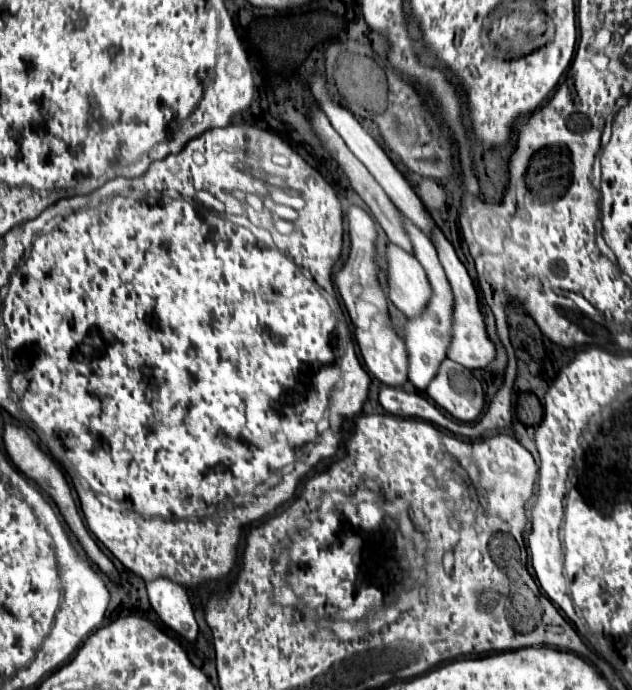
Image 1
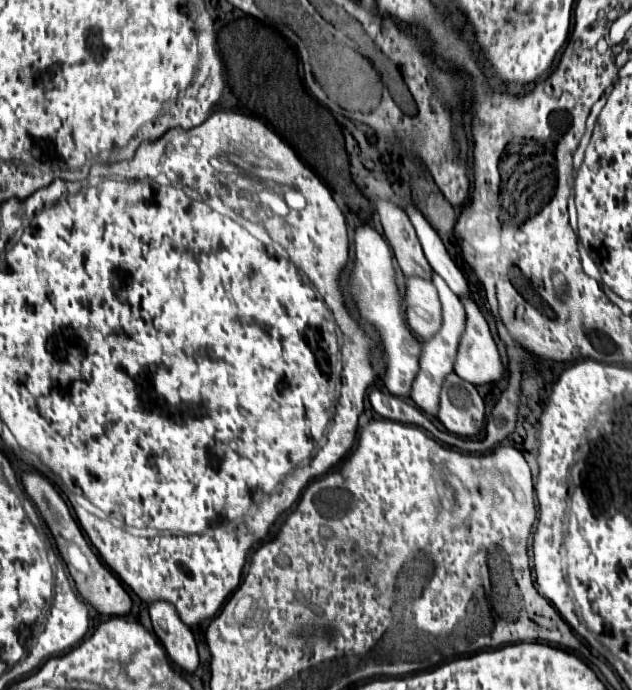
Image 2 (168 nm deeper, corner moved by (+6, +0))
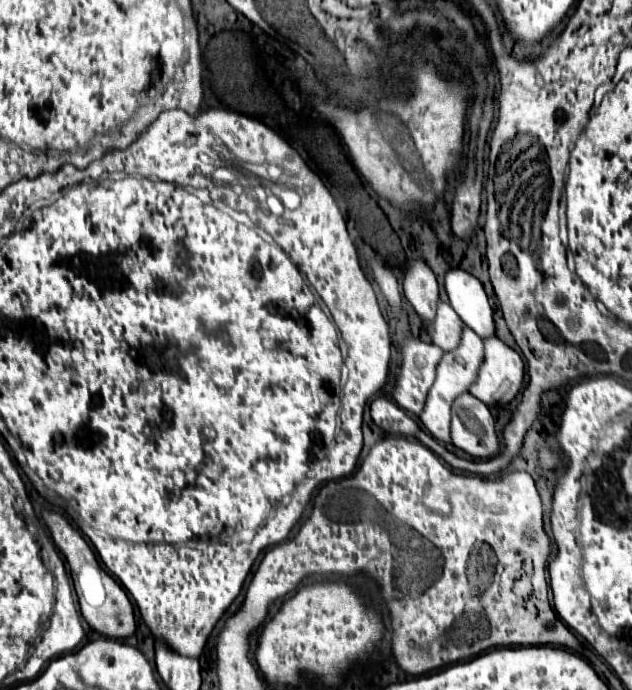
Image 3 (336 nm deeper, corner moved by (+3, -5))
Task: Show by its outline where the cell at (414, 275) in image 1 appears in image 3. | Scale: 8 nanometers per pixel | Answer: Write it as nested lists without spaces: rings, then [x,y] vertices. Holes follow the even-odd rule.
[[[440,300],[436,318],[426,322],[426,332],[436,346],[440,346],[442,350],[452,350],[460,342],[462,320],[456,316],[456,312],[450,304]]]

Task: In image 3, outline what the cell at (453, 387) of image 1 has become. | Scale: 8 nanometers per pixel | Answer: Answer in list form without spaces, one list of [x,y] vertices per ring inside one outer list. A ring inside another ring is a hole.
[[[470,392],[460,394],[452,404],[452,444],[474,458],[490,458],[498,452],[498,436],[488,406]]]

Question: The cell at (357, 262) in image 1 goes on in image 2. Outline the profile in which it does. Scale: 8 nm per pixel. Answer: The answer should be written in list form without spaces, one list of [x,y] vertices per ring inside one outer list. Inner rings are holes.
[[[359,225],[355,231],[355,267],[351,277],[351,295],[357,301],[361,315],[377,327],[383,339],[383,347],[389,359],[389,367],[385,373],[385,387],[395,397],[409,397],[411,385],[419,371],[419,357],[421,357],[421,341],[409,331],[405,317],[403,317],[403,301],[395,283],[395,269],[393,269],[393,255],[385,239],[371,229],[369,225]]]

